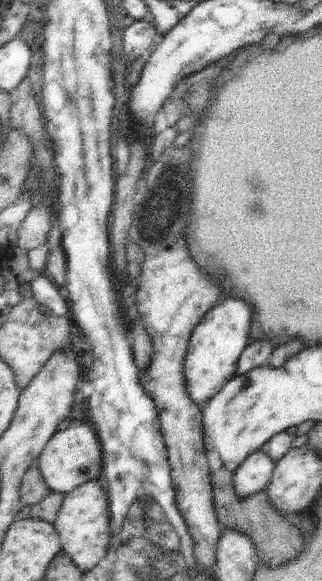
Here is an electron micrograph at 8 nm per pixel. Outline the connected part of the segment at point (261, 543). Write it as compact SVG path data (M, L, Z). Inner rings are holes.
M222 468L211 474L211 481L213 484L213 501L214 512L217 514L217 521L222 527L234 528L244 534L247 534L256 545L260 563L266 565L280 565L292 557L296 557L304 545L302 533L298 527L294 527L285 516L282 516L269 501L266 489L260 491L258 494L240 499L235 491L235 472L228 471ZM292 525L292 527L290 527ZM284 539L290 539L288 543ZM294 541L294 545L292 545Z

